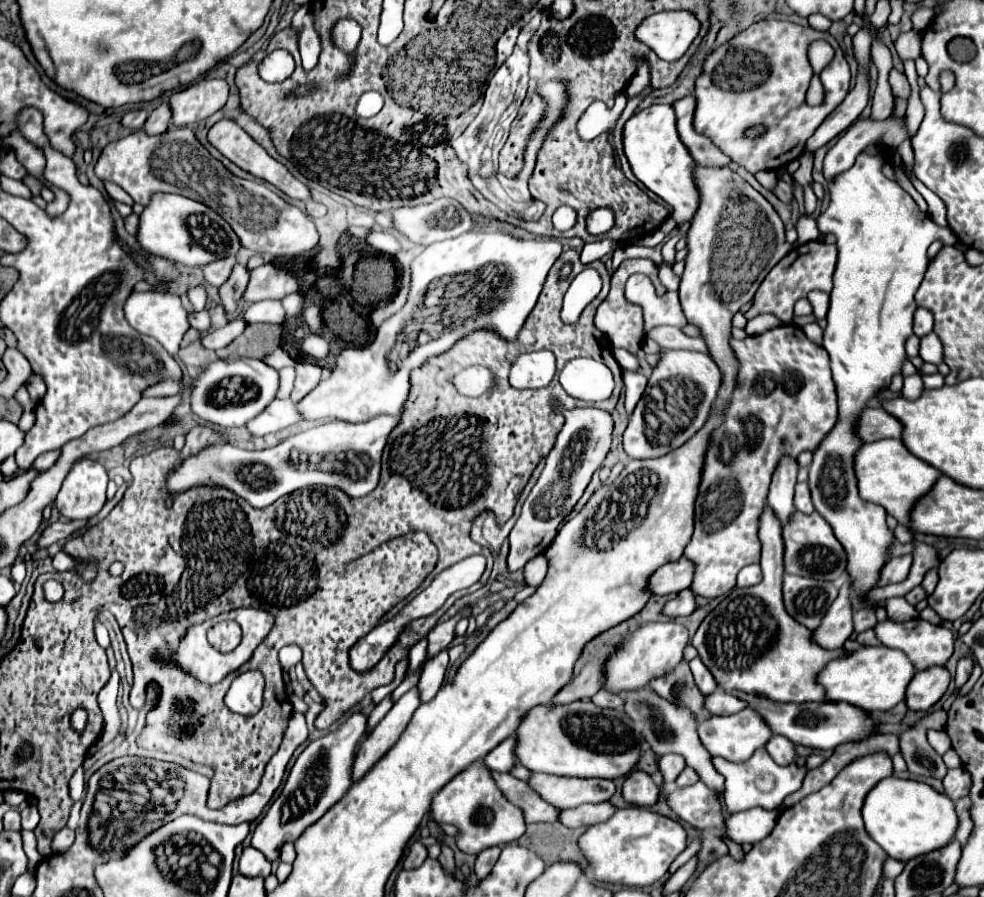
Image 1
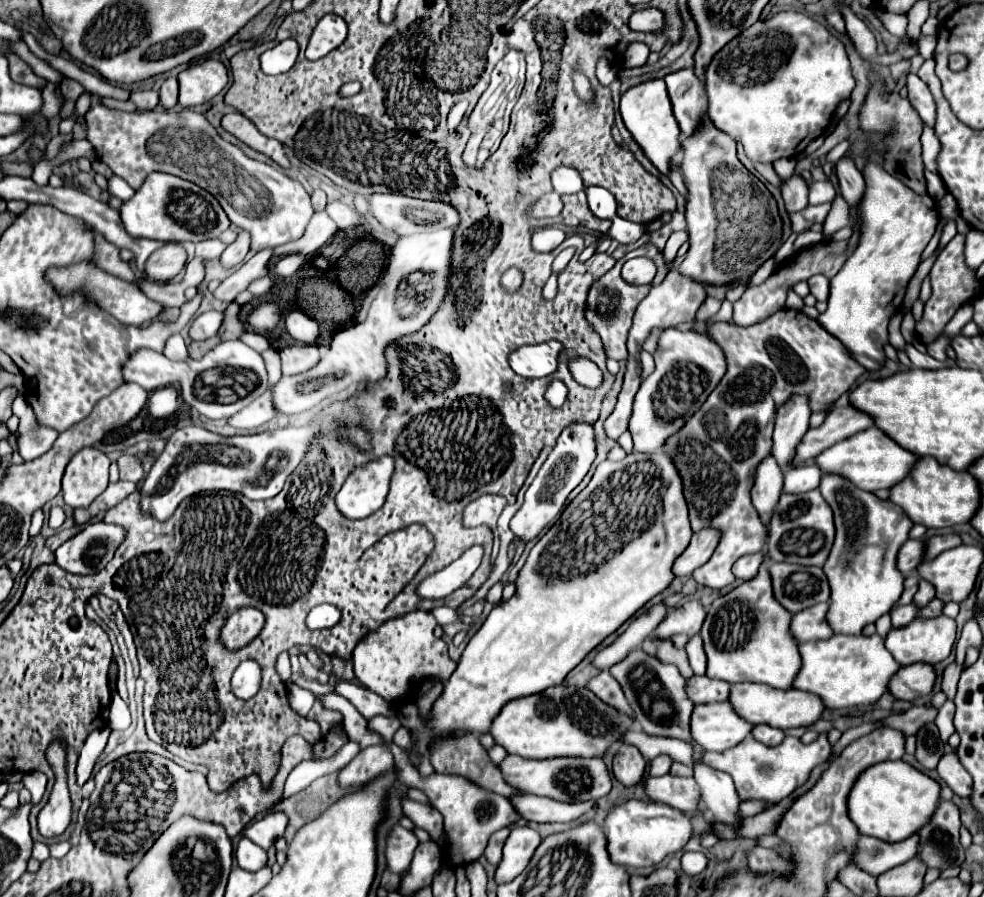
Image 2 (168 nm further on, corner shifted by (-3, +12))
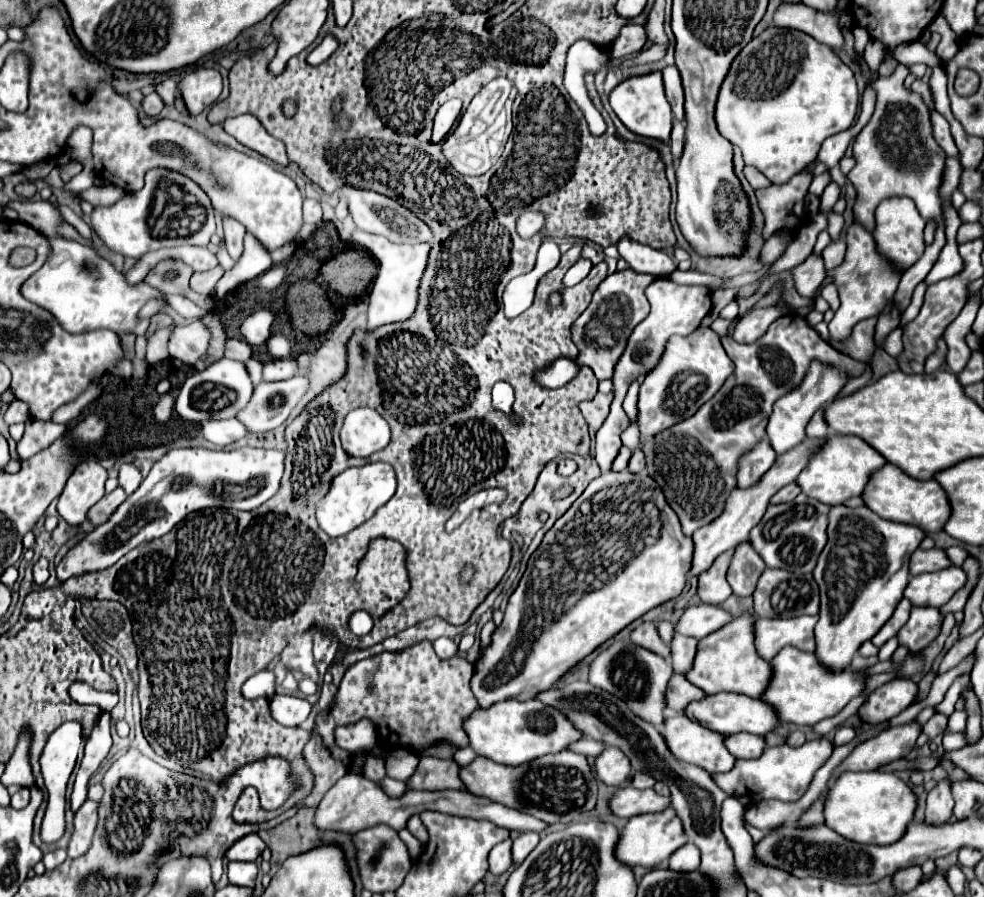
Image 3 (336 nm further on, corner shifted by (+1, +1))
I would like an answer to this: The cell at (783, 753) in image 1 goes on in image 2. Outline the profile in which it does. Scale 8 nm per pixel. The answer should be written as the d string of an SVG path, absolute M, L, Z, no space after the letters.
M755 725L755 727L751 729L751 735L753 735L759 743L769 745L769 747L775 747L775 745L779 745L779 743L785 739L785 735L783 735L781 729L775 729L775 727L769 727L769 725Z

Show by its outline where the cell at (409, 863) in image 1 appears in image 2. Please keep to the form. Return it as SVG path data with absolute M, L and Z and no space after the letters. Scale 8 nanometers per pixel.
M395 825L387 837L387 847L385 847L385 859L387 859L387 869L391 873L405 873L409 869L409 863L413 859L413 851L417 847L417 837L413 831L403 829L401 825Z

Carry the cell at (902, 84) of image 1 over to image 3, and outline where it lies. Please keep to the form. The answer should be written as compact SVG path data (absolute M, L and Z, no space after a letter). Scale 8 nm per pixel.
M929 110L929 114L931 114L931 128L933 128L935 142L943 148L943 152L947 156L957 156L957 148L951 138L951 132L949 132L949 122L935 110Z

